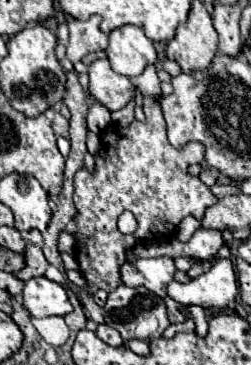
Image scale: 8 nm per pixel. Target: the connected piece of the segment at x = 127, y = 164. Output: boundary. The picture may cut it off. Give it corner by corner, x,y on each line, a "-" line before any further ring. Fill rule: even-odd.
144,98
144,114
146,122
134,120
128,128
110,124
102,134
102,148
96,154
94,174
82,168
74,178
74,204
78,208
78,230
74,234
78,240
76,258
90,294
98,288
114,292
122,284
120,266
126,260
126,248
146,240
168,242
174,238
182,218
194,216
202,220
206,208
218,202
200,178
188,174
190,164
200,164
204,160
202,144
188,144
180,150
174,148
166,138
166,122
156,100
-
124,210
136,216
136,234
124,236
116,228
118,216

